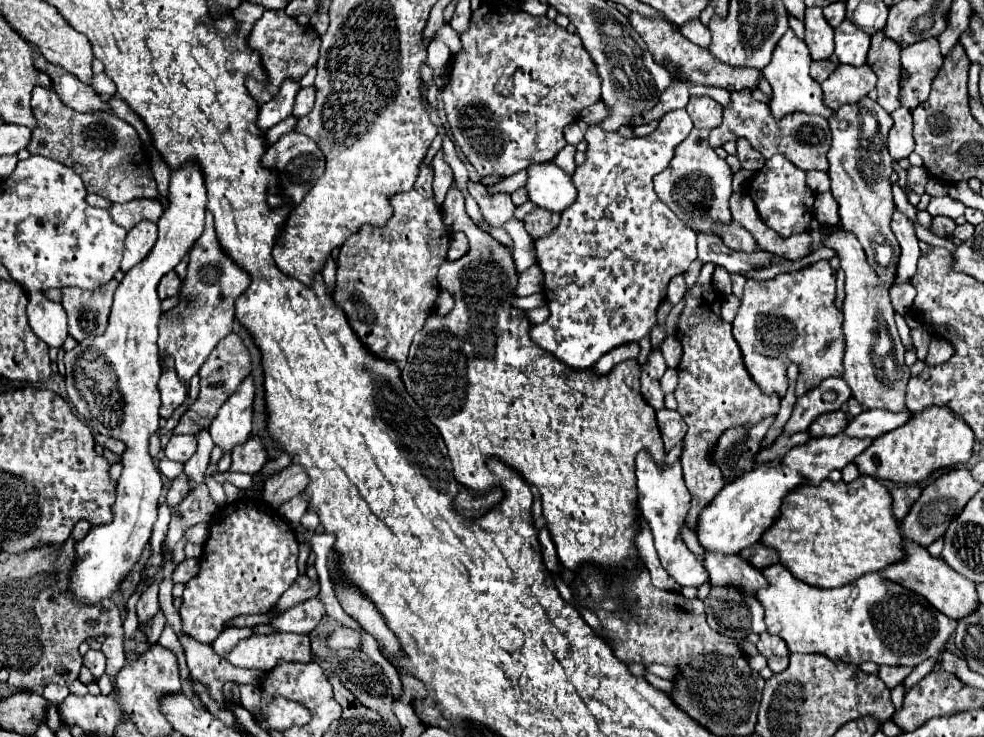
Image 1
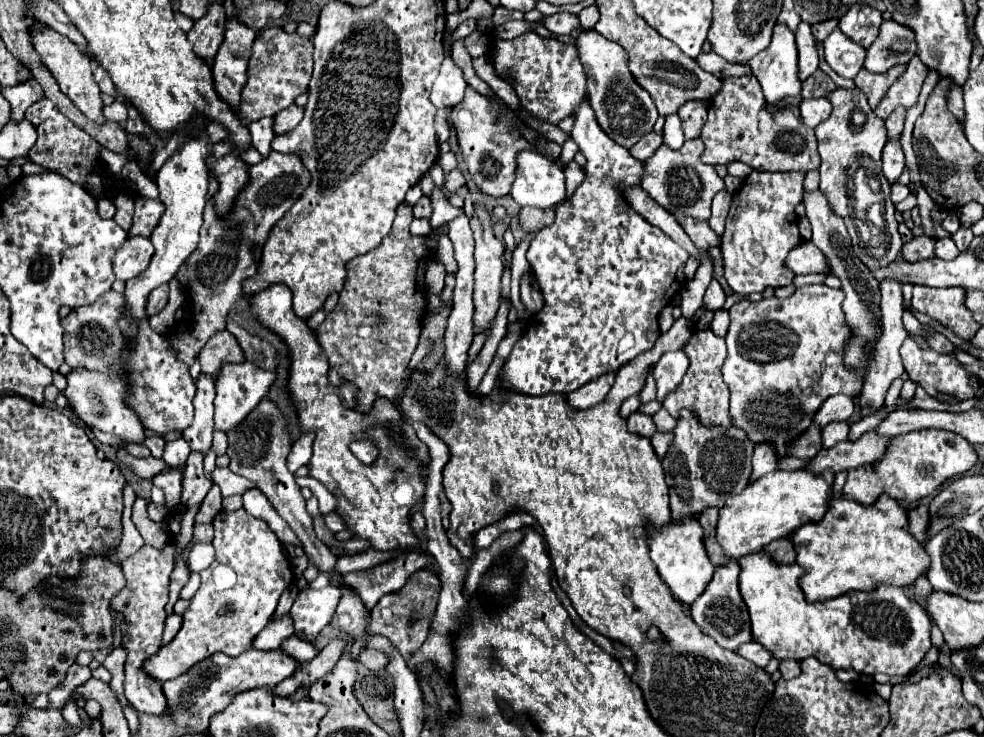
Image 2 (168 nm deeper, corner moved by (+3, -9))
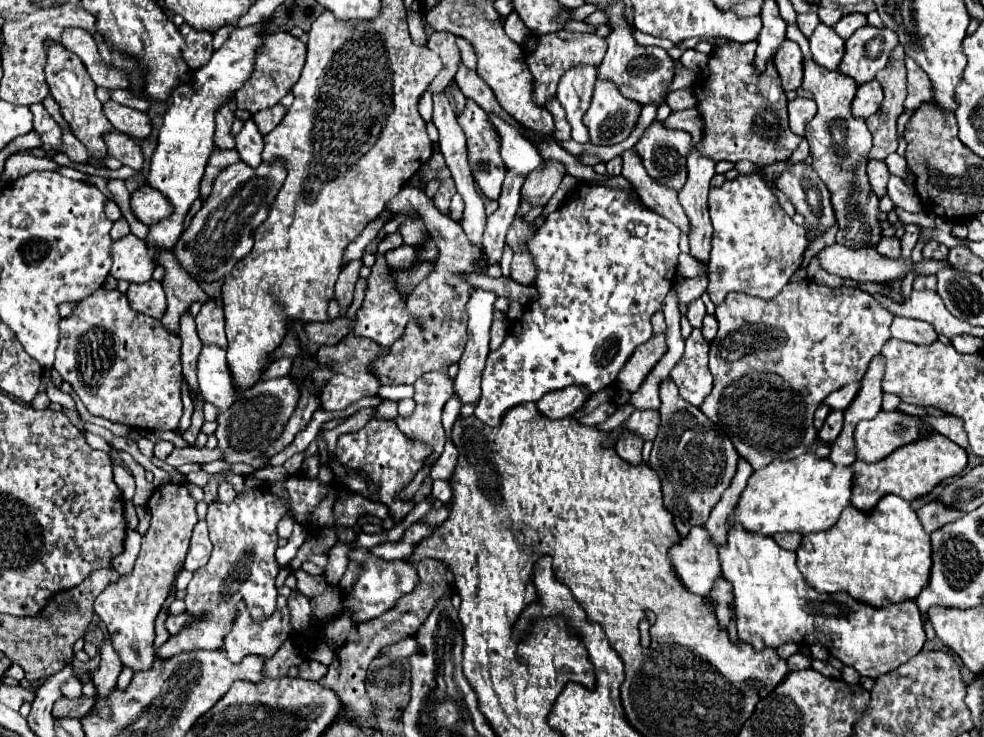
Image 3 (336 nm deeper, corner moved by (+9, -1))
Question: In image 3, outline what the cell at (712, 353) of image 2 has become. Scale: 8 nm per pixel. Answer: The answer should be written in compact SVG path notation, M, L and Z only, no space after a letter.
M694 329L686 339L682 359L670 371L670 379L678 385L682 399L692 405L700 405L712 391L712 375L708 371L708 349L710 345L702 339L700 329Z

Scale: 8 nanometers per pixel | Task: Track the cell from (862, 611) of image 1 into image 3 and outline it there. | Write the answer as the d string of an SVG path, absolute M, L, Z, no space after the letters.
M734 523L734 527L728 527L726 545L718 547L718 557L720 557L724 579L732 583L734 607L736 607L736 619L738 619L738 637L754 645L758 651L762 651L764 647L778 649L780 645L790 643L790 641L798 645L810 645L818 641L844 665L850 665L860 675L874 679L906 663L908 659L918 655L924 647L926 633L922 627L920 611L914 601L886 603L882 609L874 609L866 603L852 599L846 593L818 593L802 577L796 565L796 553L778 547L772 537L746 531L742 525Z

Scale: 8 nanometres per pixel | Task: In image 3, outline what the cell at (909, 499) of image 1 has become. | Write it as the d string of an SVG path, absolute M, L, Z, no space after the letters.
M930 501L922 509L918 509L918 517L920 517L920 523L922 523L922 527L924 527L926 533L938 531L940 527L944 527L944 525L960 519L962 515L964 515L962 511L950 509L942 501Z

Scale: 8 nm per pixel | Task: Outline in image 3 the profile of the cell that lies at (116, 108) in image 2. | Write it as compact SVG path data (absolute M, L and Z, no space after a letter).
M112 99L104 105L104 115L114 125L116 131L134 137L136 141L146 139L150 135L150 131L152 131L152 121L150 121L150 117L146 113L130 109L126 105L120 105L120 103L112 101Z

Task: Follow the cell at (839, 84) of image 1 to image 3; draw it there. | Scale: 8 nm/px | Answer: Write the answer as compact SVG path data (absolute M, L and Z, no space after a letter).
M796 97L794 101L790 101L788 103L788 121L790 121L792 133L796 133L796 135L802 137L804 135L804 129L812 121L812 115L814 113L816 113L814 101L802 99L802 97Z

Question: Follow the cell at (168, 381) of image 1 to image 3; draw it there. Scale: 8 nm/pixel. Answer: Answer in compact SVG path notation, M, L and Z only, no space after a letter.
M98 289L94 295L80 301L70 317L60 321L60 345L56 349L54 369L60 373L62 381L72 385L74 393L92 415L100 415L132 429L136 427L138 431L172 431L182 417L180 337L166 331L160 321L134 311L120 291Z

